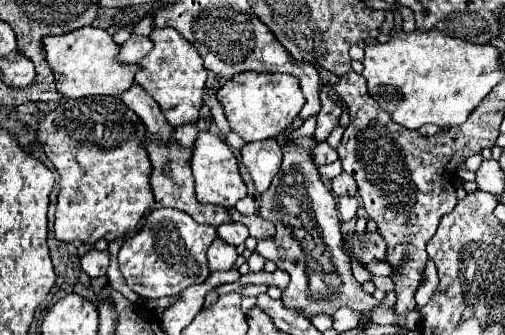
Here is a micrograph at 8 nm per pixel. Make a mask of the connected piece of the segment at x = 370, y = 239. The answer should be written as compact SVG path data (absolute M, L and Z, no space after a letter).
M349 233L343 241L349 255L355 253L361 263L385 261L385 241L379 237L379 233L365 233L363 237L359 237L357 233Z

